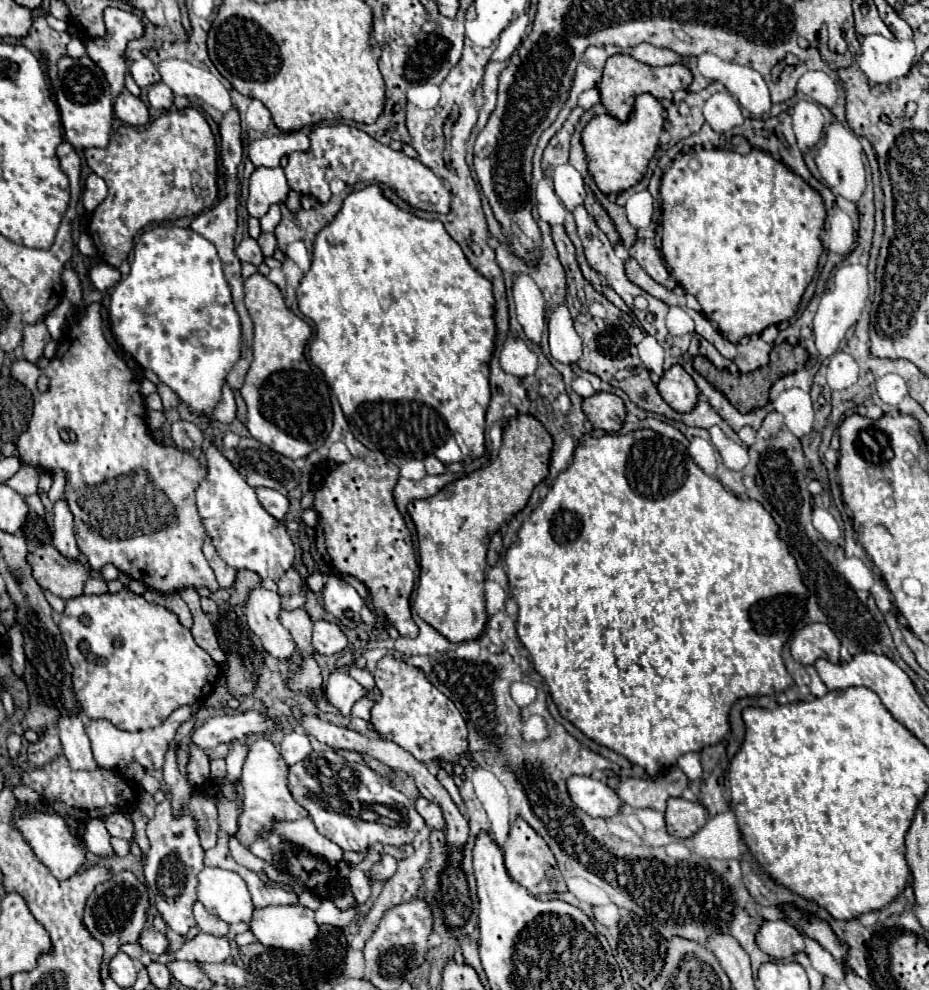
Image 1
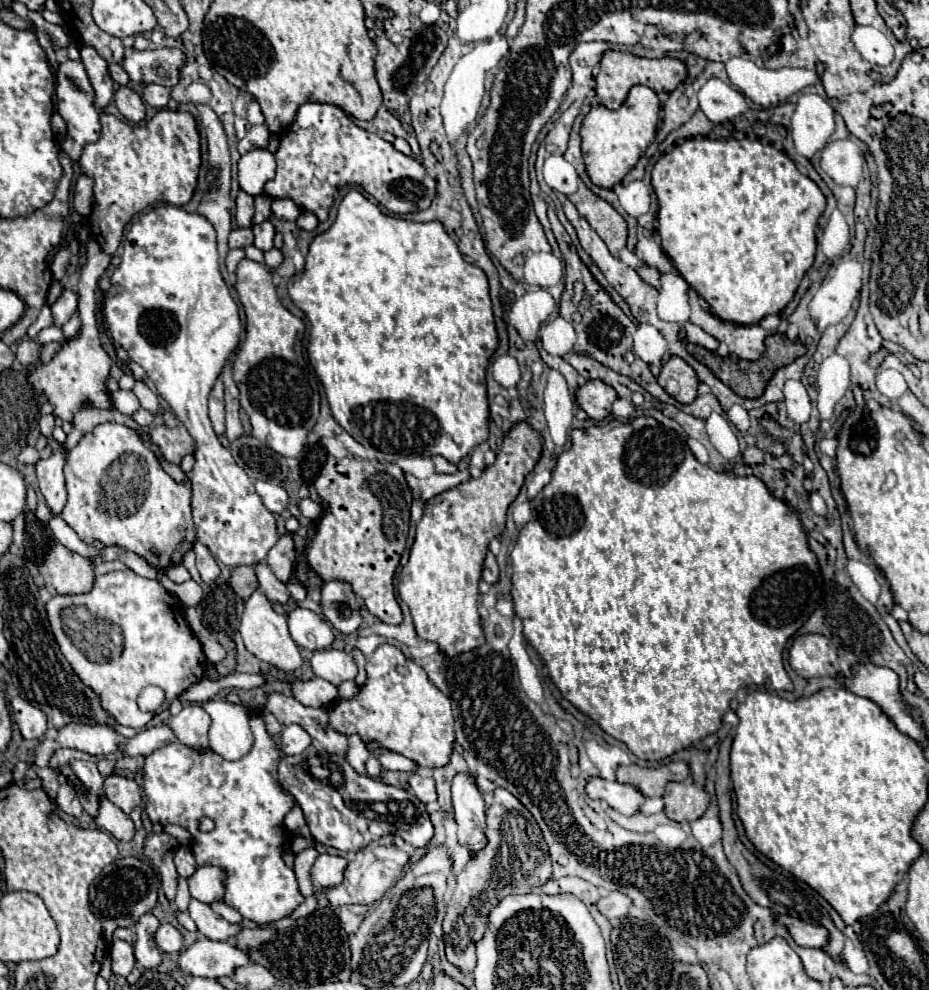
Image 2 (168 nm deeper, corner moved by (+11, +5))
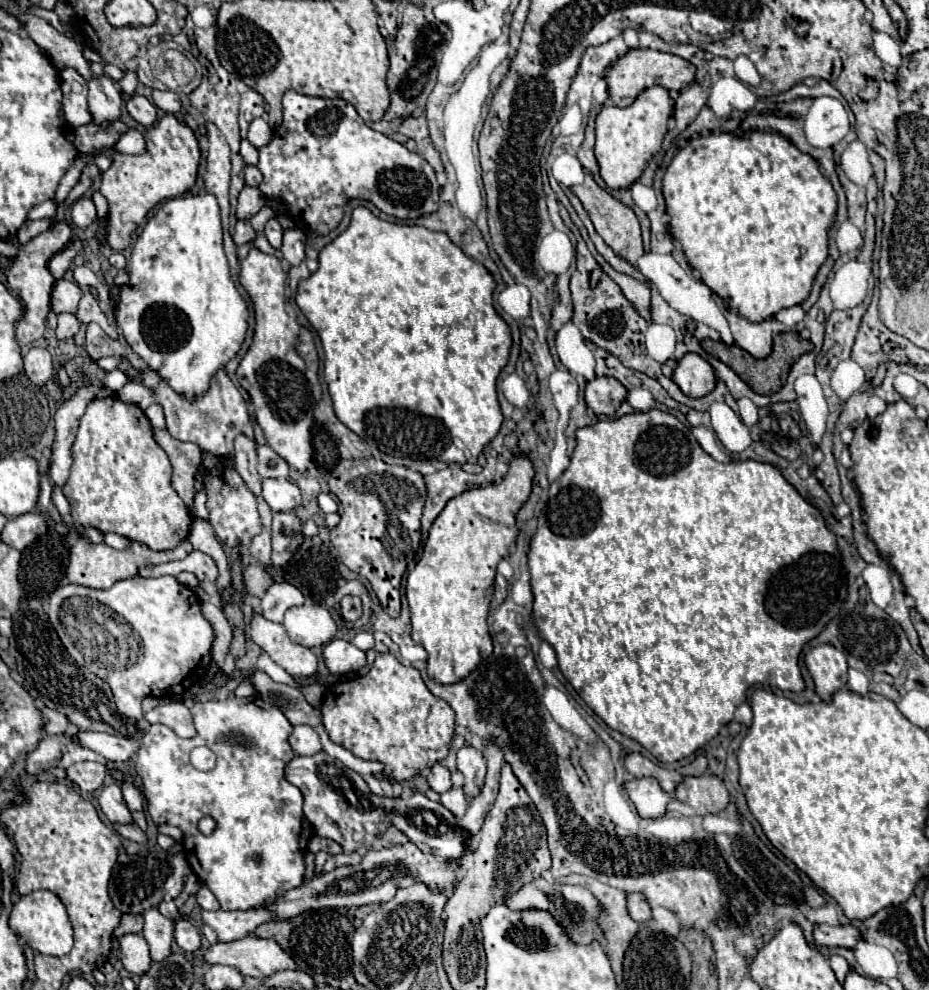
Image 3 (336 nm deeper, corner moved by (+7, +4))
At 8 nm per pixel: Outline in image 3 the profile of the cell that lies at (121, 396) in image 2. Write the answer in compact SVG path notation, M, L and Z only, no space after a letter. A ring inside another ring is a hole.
M219 369L215 373L209 391L195 403L189 403L187 399L179 397L165 381L161 381L155 391L145 389L141 383L127 381L115 393L115 397L121 399L123 403L133 403L133 405L141 407L143 411L145 411L145 403L159 403L165 411L167 431L171 433L171 437L175 437L179 441L197 443L203 451L209 451L217 457L231 457L233 455L233 439L237 433L253 435L251 423L249 423L249 411L245 407L245 399L237 391L237 387L233 385L233 381L227 377L227 373L223 369Z

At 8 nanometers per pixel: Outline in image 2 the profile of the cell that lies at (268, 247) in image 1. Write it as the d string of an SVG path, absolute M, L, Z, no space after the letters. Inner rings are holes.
M265 220L261 224L253 226L253 234L255 234L255 246L263 252L273 248L273 236L275 236L275 228L271 224L271 220Z

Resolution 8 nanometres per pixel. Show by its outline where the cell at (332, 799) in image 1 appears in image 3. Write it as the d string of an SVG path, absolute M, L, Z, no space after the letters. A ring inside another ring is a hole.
M325 751L311 757L293 757L285 767L285 779L303 793L303 813L315 827L317 835L333 839L347 853L363 851L363 847L369 849L375 837L383 835L389 825L395 825L421 851L437 855L439 859L461 857L465 851L461 827L455 825L455 817L439 801L431 801L423 793L413 793L407 799L379 797L371 793L357 771L345 767Z

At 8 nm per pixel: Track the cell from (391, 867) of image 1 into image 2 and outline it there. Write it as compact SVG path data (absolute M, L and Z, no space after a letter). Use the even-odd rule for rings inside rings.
M369 844L365 850L357 852L355 858L347 864L343 872L343 882L339 886L327 888L325 898L329 900L331 906L351 906L351 904L375 904L379 902L385 892L405 874L407 862L411 854L397 848L397 846L379 846L379 844Z

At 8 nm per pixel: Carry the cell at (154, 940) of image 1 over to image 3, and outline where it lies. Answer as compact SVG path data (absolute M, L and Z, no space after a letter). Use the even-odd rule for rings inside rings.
M181 919L175 923L175 941L185 953L197 951L201 947L201 931L191 921Z

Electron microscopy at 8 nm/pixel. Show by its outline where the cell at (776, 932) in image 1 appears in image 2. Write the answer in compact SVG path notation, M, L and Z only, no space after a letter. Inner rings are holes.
M777 916L777 920L789 928L793 940L799 946L823 948L823 946L829 944L829 930L825 926L821 926L821 924L803 922L803 920L791 918L791 916Z

